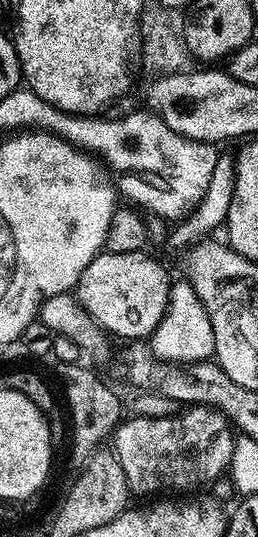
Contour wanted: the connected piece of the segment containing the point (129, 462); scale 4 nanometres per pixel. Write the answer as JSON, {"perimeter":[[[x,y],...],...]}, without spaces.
{"perimeter":[[[192,405],[180,408],[180,413],[171,413],[168,417],[131,417],[120,420],[114,431],[113,452],[125,471],[128,490],[139,497],[155,499],[160,495],[195,495],[198,489],[214,486],[230,470],[233,459],[233,447],[236,430],[222,410],[209,405]]]}

